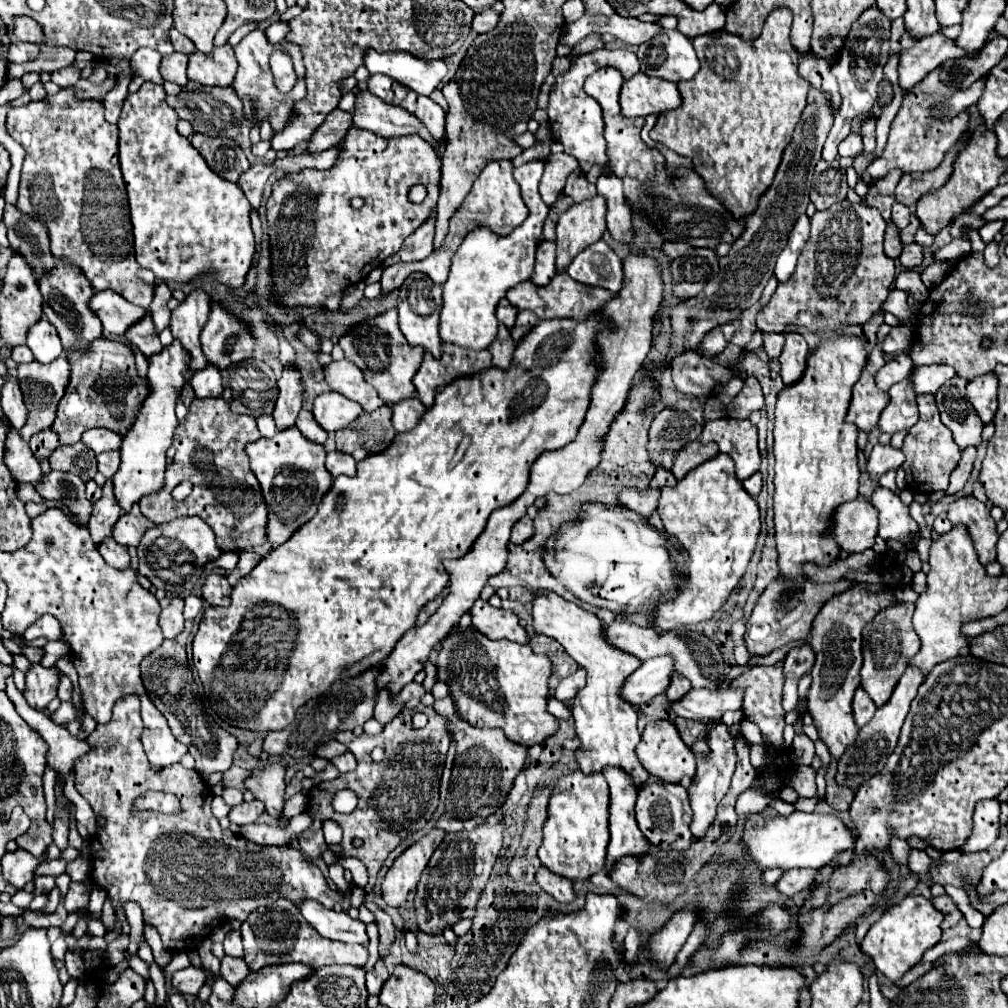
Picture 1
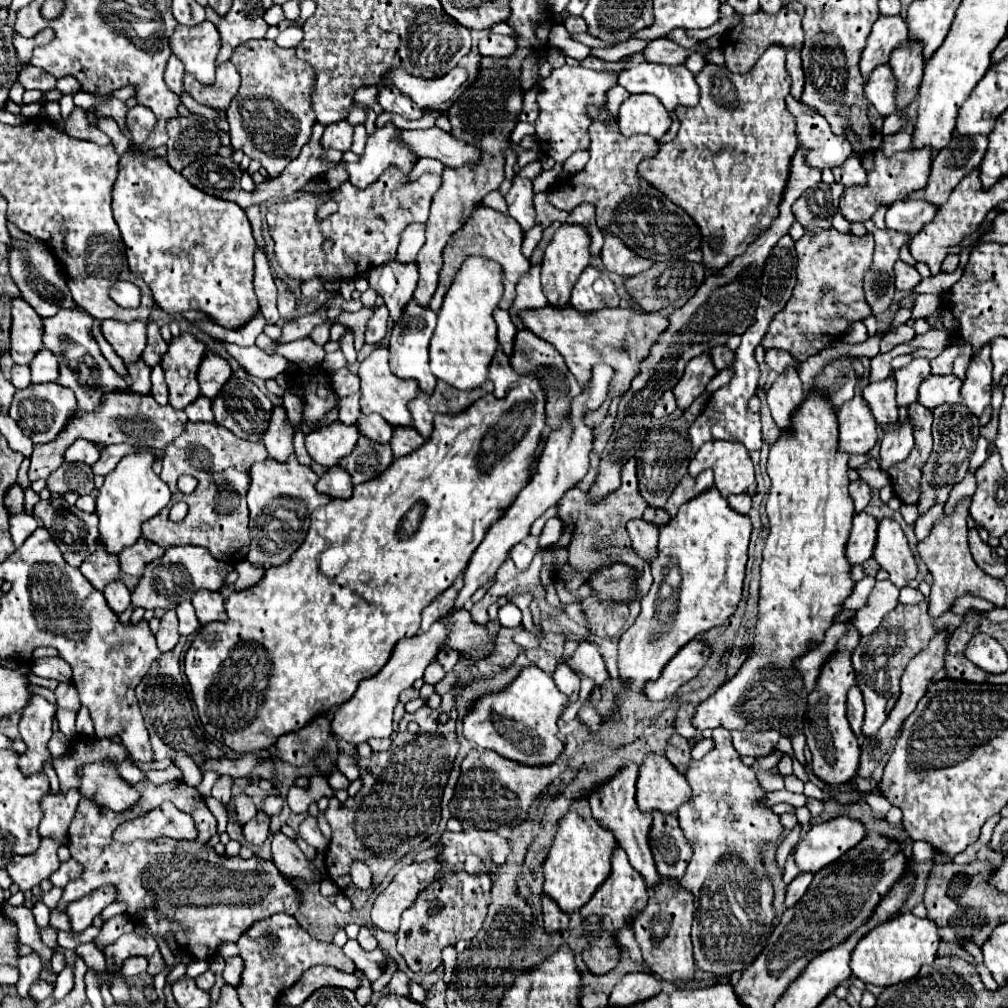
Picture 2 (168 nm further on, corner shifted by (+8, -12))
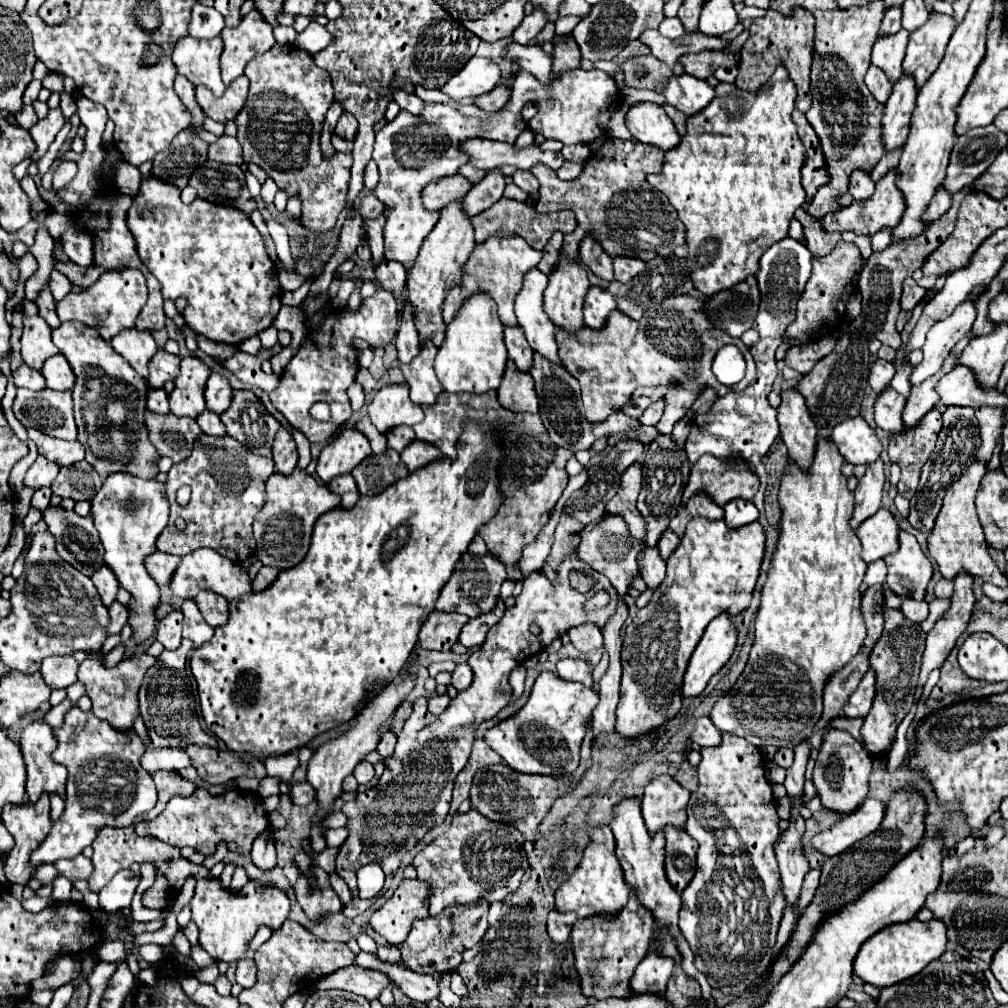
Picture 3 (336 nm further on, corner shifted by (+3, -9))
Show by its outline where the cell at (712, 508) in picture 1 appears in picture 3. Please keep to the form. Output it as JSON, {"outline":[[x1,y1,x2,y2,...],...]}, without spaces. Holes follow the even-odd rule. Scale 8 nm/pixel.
{"outline":[[695,516,687,524,687,530,679,546,671,554,671,558,667,558,665,580,653,590,651,602,637,612,637,616,625,630,621,650,621,664,623,664,621,700,617,706,617,724,615,724,615,728,621,732,623,738,635,738,649,730,661,728,681,710,681,680,687,662,691,658,691,652,695,650,707,624,713,618,717,618,719,614,737,616,749,606,763,560,763,550,765,550,765,532,759,522,751,522,747,526,741,526,739,530,731,530,725,524,725,520,707,520,703,516]]}

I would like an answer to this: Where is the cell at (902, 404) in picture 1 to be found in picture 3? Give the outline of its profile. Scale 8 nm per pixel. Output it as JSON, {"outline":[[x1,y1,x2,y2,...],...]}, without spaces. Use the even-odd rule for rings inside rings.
{"outline":[[985,288,973,290,971,298,965,300,963,304,957,306,957,310,937,322,929,334,927,334,927,342,921,348,923,350,923,362,913,366,913,372,909,376,911,386,919,386,923,380,935,376,941,368,943,368,943,358,947,358,947,354,951,352,951,348,971,330,971,324,975,320,975,308,973,308,973,300,983,292]]}

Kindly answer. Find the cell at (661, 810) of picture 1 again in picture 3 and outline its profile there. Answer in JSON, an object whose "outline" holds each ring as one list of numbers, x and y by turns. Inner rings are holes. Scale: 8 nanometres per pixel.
{"outline":[[677,826,665,828,665,870,671,886,681,892,695,874,695,854,697,842]]}

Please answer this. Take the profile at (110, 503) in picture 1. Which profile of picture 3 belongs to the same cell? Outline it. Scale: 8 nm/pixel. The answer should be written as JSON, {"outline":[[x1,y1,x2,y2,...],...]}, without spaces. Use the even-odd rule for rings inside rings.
{"outline":[[103,564,103,566,91,576,91,580,93,580,93,584,95,584,95,588,97,588,97,592,99,592,101,600,103,600,103,604,109,606,109,604,115,600,117,590,119,590,119,580,111,574,111,568,109,568,107,564]]}

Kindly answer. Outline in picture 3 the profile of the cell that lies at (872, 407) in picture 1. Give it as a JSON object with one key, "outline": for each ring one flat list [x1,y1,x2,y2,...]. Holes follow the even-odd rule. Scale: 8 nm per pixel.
{"outline":[[863,416,845,418,835,426,831,440,837,444,845,462,853,464,871,464,883,450,875,428,871,428]]}

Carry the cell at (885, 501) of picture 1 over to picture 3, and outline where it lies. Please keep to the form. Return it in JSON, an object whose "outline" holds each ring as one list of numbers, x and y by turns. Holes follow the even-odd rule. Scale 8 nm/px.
{"outline":[[901,530,897,552,885,556,883,560,889,568,887,574,889,588,901,598,909,596,915,600,923,600,925,588,933,576,933,568,931,560,923,554,915,536]]}

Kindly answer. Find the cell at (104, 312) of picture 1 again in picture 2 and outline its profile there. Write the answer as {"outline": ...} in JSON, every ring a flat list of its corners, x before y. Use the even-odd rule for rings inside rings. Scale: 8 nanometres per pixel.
{"outline":[[102,321,102,333,126,365,138,361,146,347,146,323]]}

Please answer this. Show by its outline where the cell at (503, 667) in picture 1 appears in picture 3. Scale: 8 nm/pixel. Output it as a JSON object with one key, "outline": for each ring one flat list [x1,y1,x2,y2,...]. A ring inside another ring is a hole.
{"outline":[[541,672,527,704,507,720,489,728,483,736,507,766,525,774,569,774,579,766,579,746,585,736,585,720,591,718,599,696,579,684,565,682,555,672]]}

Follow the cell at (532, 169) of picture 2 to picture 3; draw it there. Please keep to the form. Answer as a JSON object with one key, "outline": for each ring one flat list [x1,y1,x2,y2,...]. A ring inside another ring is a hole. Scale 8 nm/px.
{"outline":[[607,138,603,146,587,160,583,172,575,180,559,180,547,166,533,166,529,172,539,180,539,212,559,212,569,208,575,212,577,228,565,236,563,252,577,258,579,240,591,232,609,256,635,256,651,260,657,256,673,254,675,246,685,244,683,222,677,210,667,202,667,196,647,184,647,174,658,174,662,170,665,152,657,146,643,144,637,140]]}

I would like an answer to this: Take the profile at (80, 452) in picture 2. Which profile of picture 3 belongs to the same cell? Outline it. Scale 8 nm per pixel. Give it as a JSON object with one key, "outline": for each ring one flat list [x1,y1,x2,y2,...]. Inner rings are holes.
{"outline":[[29,430,29,438,37,444,37,450,47,460,59,464,59,466,71,466,79,460,85,460,85,450,79,440,67,442,59,438,51,438,47,434,41,434,39,430]]}

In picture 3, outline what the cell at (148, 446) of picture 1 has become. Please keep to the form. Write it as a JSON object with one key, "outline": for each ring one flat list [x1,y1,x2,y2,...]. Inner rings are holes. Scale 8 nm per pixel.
{"outline":[[115,472,103,482,101,490,91,500,91,516,95,520,95,528,105,548,103,556,105,564,111,566,119,584,133,596,133,602,129,604,131,608,129,624,133,626,135,640,141,642,153,634,155,628,153,610,159,604,159,586,147,574,143,560,145,556,155,552,155,540,167,526,169,502,165,496,165,484,161,484,157,478,141,480,139,476,129,476,129,472]]}

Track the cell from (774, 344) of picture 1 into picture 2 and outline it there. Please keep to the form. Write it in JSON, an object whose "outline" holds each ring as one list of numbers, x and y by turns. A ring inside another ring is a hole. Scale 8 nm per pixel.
{"outline":[[770,349,766,351,766,363,776,371,776,373,784,373,788,367,792,369,798,369,800,363,786,351,780,351,780,349]]}

